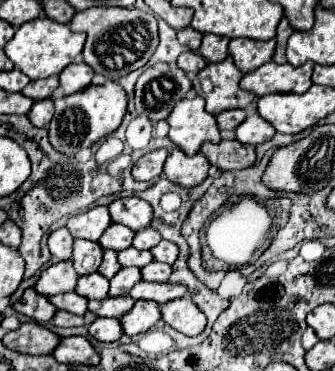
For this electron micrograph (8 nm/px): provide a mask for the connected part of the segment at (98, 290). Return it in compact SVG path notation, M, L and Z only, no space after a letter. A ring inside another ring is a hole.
M98 272L88 274L88 276L80 276L76 292L88 300L92 300L92 298L104 300L108 296L108 280Z

